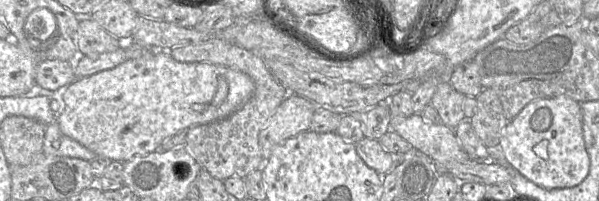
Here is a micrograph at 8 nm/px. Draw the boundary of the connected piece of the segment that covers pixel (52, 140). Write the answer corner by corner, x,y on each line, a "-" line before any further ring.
56,119
46,126
43,153
46,155
79,158
89,162
98,157
97,154
78,141
64,135

